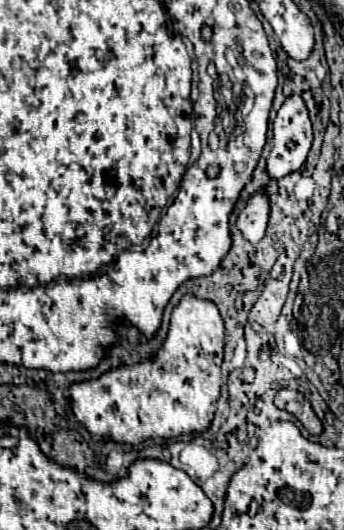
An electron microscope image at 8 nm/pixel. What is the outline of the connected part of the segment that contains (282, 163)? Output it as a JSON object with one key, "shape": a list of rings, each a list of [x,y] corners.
{"shape":[[[290,98],[278,110],[278,116],[272,126],[272,150],[266,160],[266,174],[274,180],[280,180],[290,172],[300,170],[302,164],[306,162],[310,146],[312,146],[312,124],[308,118],[308,110],[300,98]]]}

